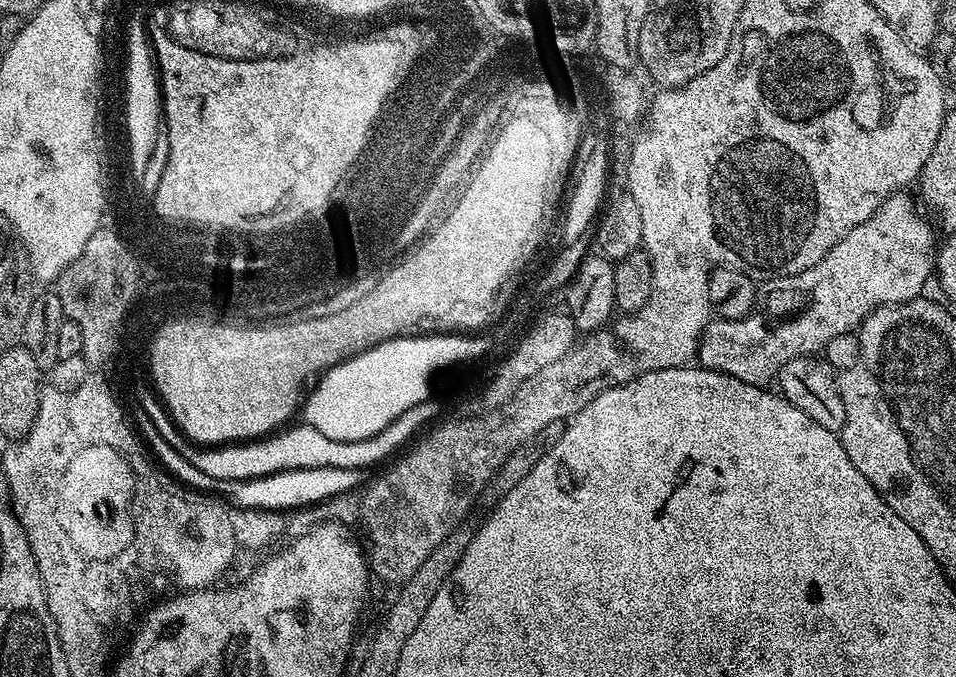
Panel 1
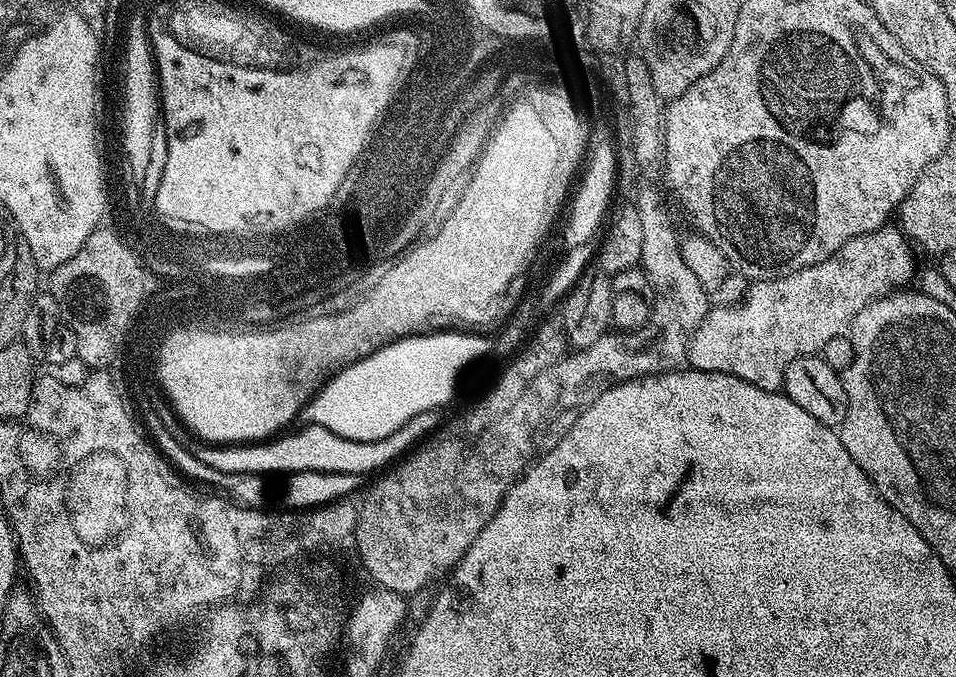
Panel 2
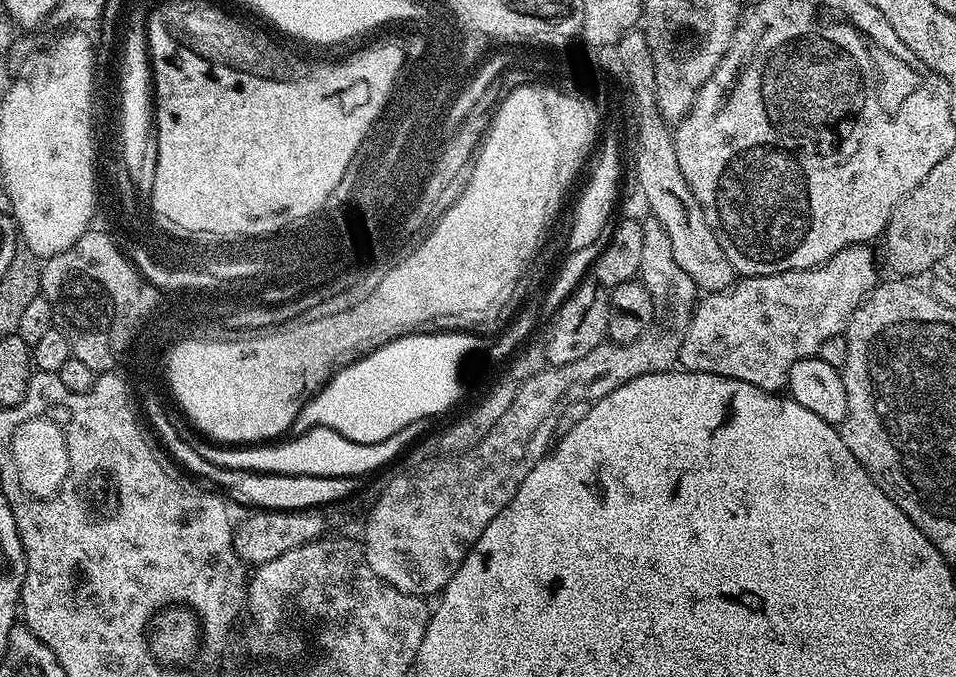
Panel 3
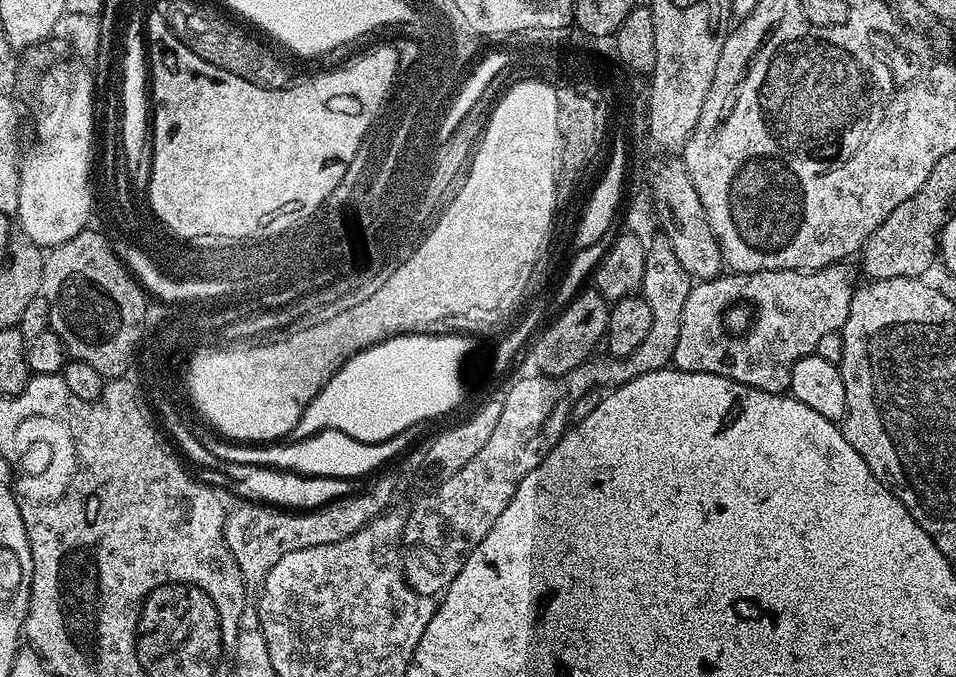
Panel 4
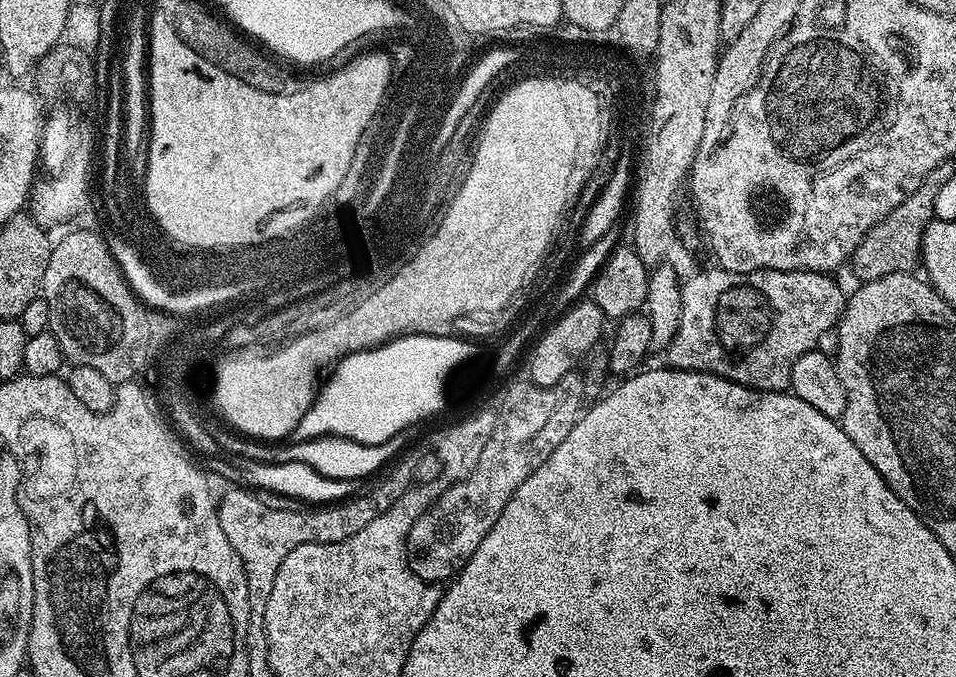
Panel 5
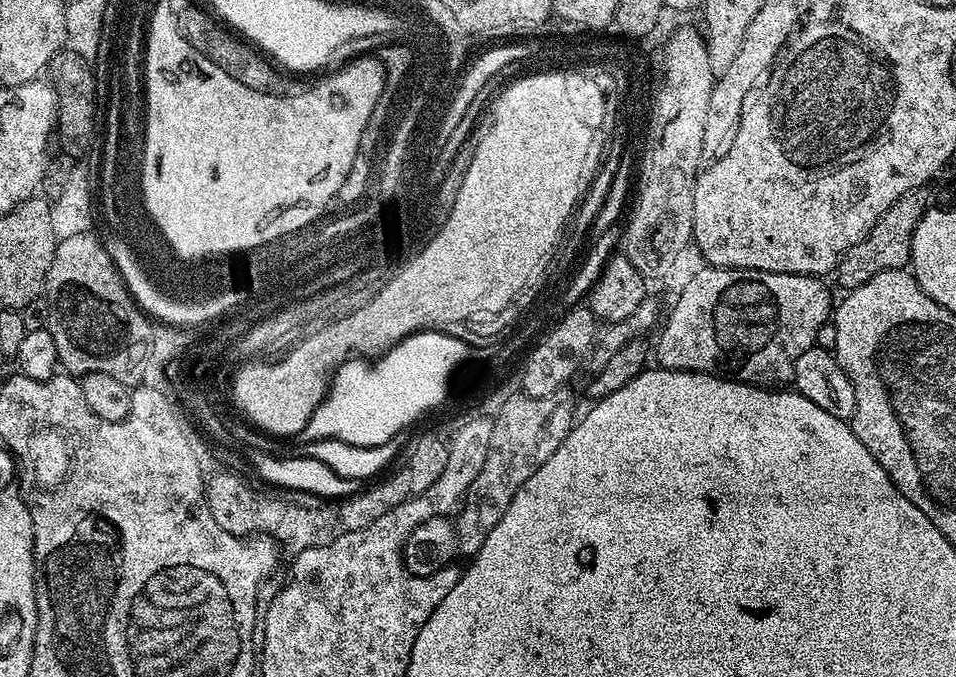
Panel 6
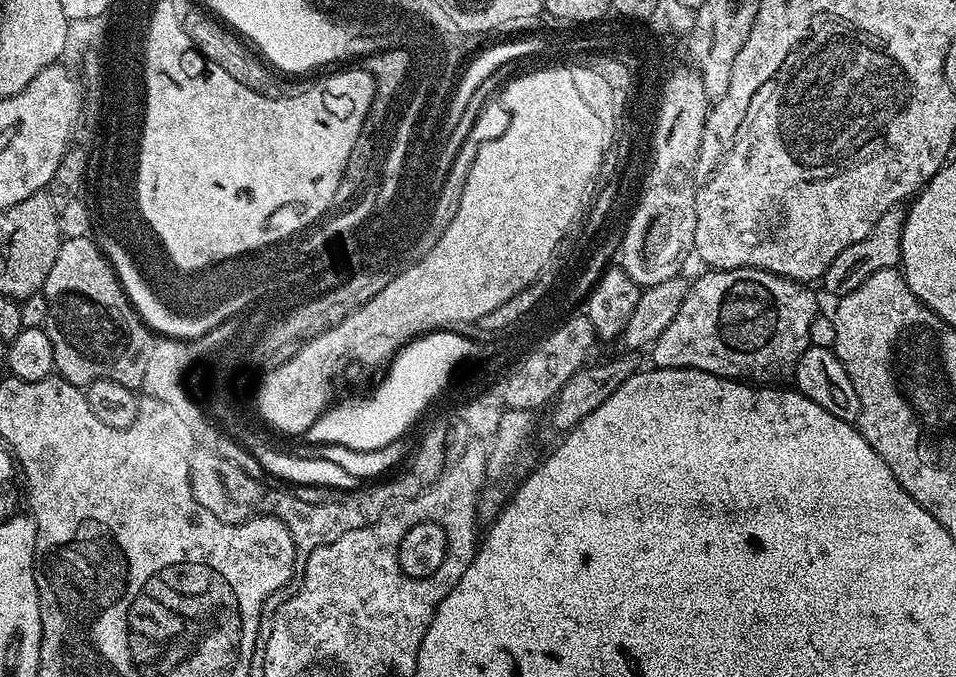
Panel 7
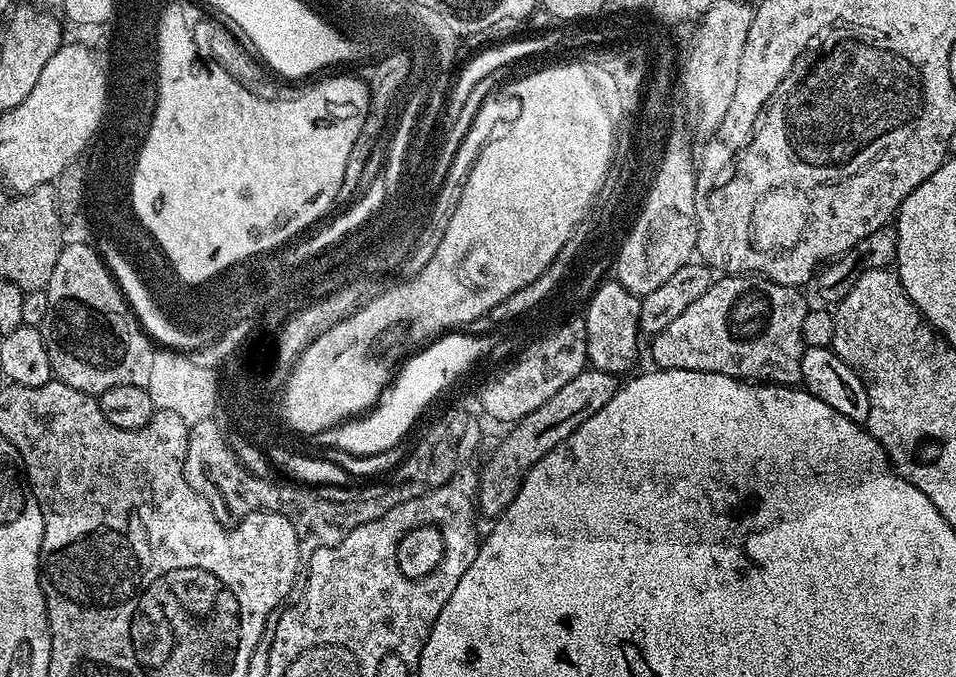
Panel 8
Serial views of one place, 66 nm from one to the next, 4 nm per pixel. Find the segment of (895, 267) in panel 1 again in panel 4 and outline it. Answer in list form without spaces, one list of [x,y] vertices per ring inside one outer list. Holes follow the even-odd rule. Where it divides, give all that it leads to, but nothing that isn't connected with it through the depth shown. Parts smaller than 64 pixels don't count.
[[[843,263],[831,264],[825,268],[815,270],[793,270],[787,268],[779,272],[778,270],[766,270],[765,272],[732,272],[731,274],[721,274],[713,280],[701,280],[693,283],[687,289],[684,297],[684,309],[682,310],[682,322],[680,323],[680,333],[678,334],[678,346],[674,346],[672,364],[679,368],[681,372],[705,372],[706,374],[718,374],[719,376],[729,376],[734,382],[742,382],[751,388],[766,390],[767,392],[787,393],[792,387],[792,371],[794,366],[804,356],[811,356],[815,353],[818,342],[824,335],[831,332],[838,332],[843,329],[850,302],[854,291],[854,283],[848,277],[848,272],[844,269]]]

